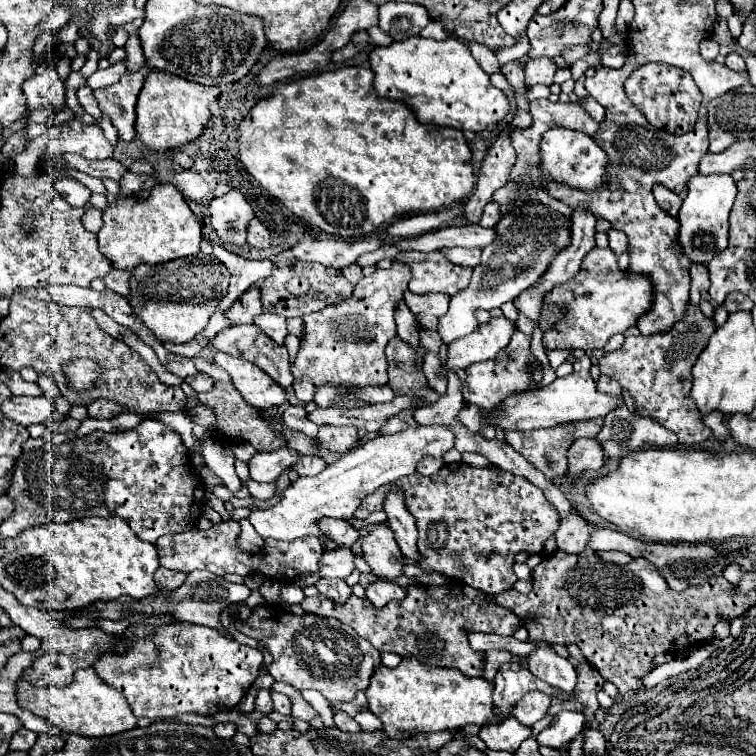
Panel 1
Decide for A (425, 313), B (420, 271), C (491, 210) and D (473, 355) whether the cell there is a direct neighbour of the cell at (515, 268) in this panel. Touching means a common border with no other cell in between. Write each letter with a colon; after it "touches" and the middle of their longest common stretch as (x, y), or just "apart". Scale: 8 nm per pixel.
A: touches (444, 314)
B: touches (467, 285)
C: touches (497, 220)
D: touches (464, 336)

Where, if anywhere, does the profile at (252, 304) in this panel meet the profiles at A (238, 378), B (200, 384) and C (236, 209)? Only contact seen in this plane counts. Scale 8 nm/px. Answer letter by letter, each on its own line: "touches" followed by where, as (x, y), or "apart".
A: apart
B: apart
C: apart

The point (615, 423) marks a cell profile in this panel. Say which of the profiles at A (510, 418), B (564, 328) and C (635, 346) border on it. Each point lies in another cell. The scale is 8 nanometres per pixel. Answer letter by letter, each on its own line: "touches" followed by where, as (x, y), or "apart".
A: touches (612, 411)
B: apart
C: touches (661, 424)

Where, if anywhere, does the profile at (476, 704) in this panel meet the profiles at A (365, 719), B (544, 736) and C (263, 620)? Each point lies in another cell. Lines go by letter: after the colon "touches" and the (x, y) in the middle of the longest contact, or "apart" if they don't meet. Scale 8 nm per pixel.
A: touches (376, 717)
B: apart
C: touches (371, 677)

